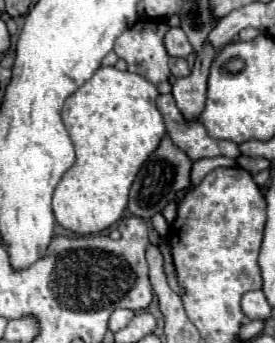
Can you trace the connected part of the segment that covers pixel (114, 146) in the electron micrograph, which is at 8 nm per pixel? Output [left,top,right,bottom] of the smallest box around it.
[53,67,165,235]

